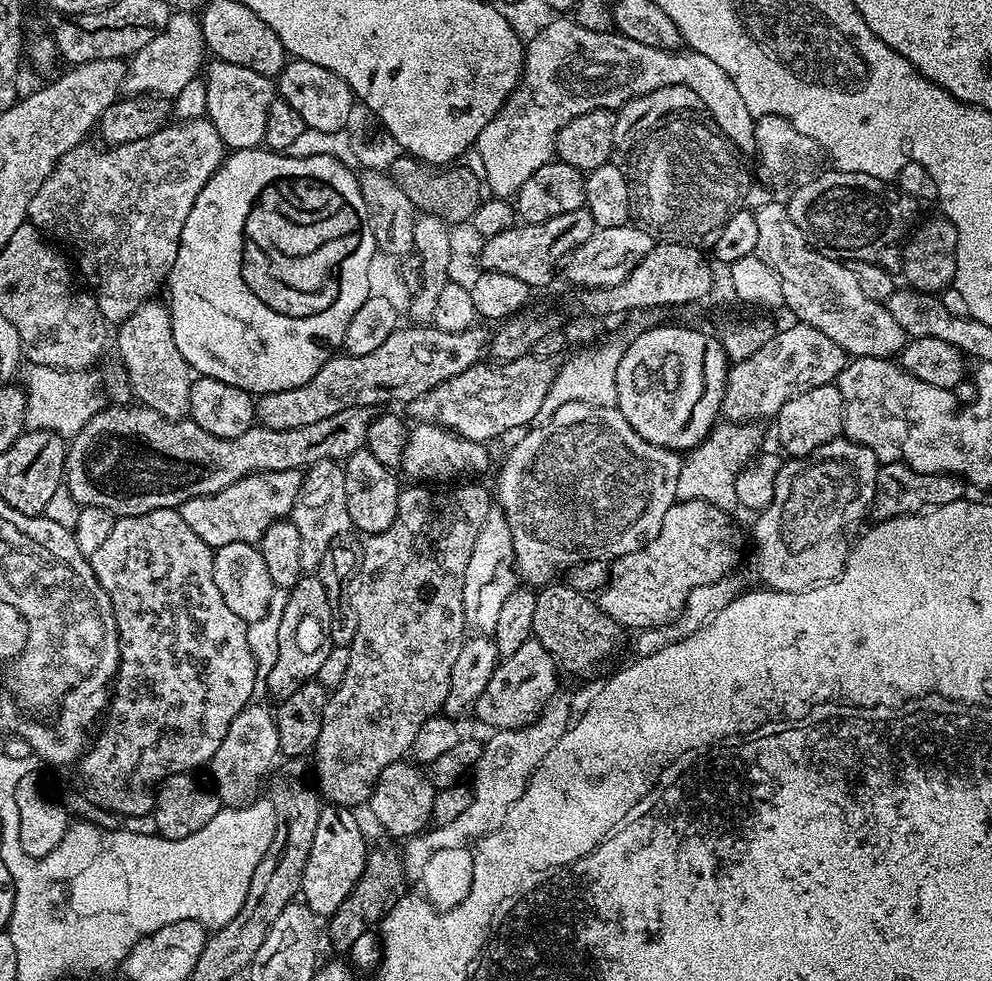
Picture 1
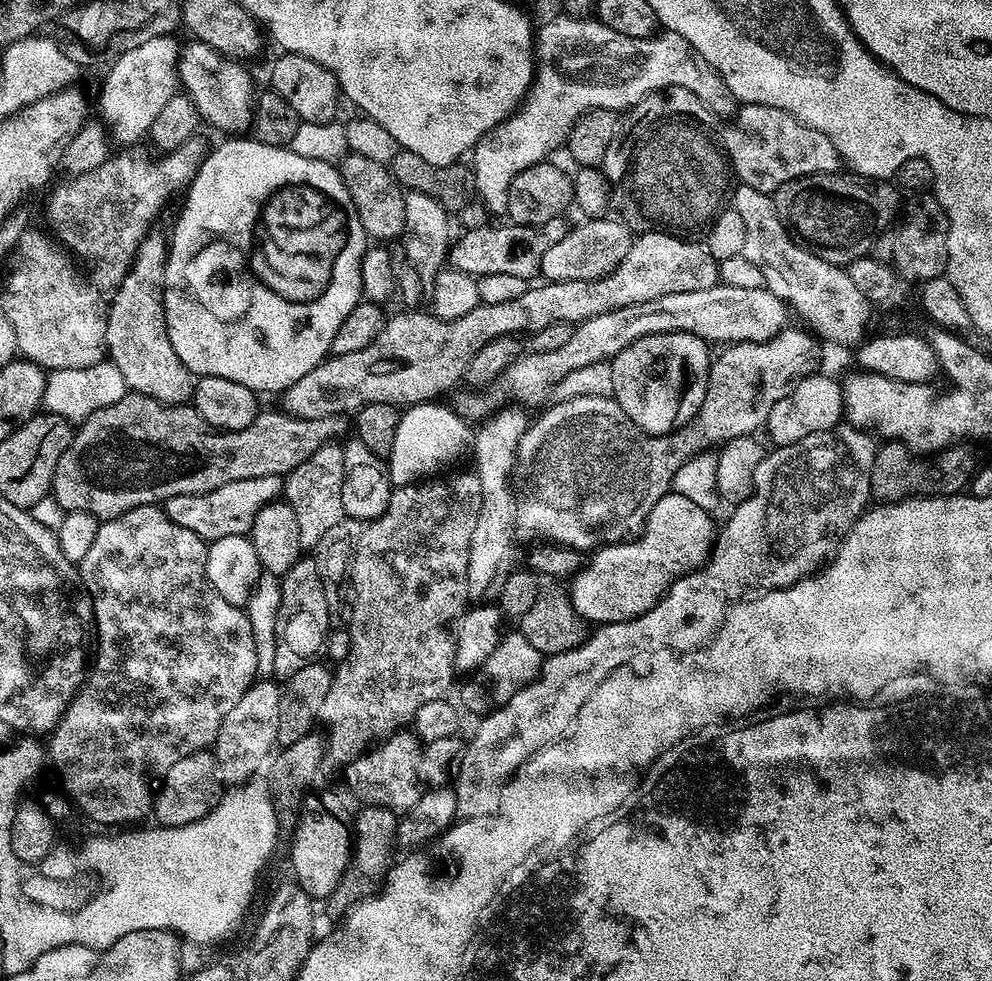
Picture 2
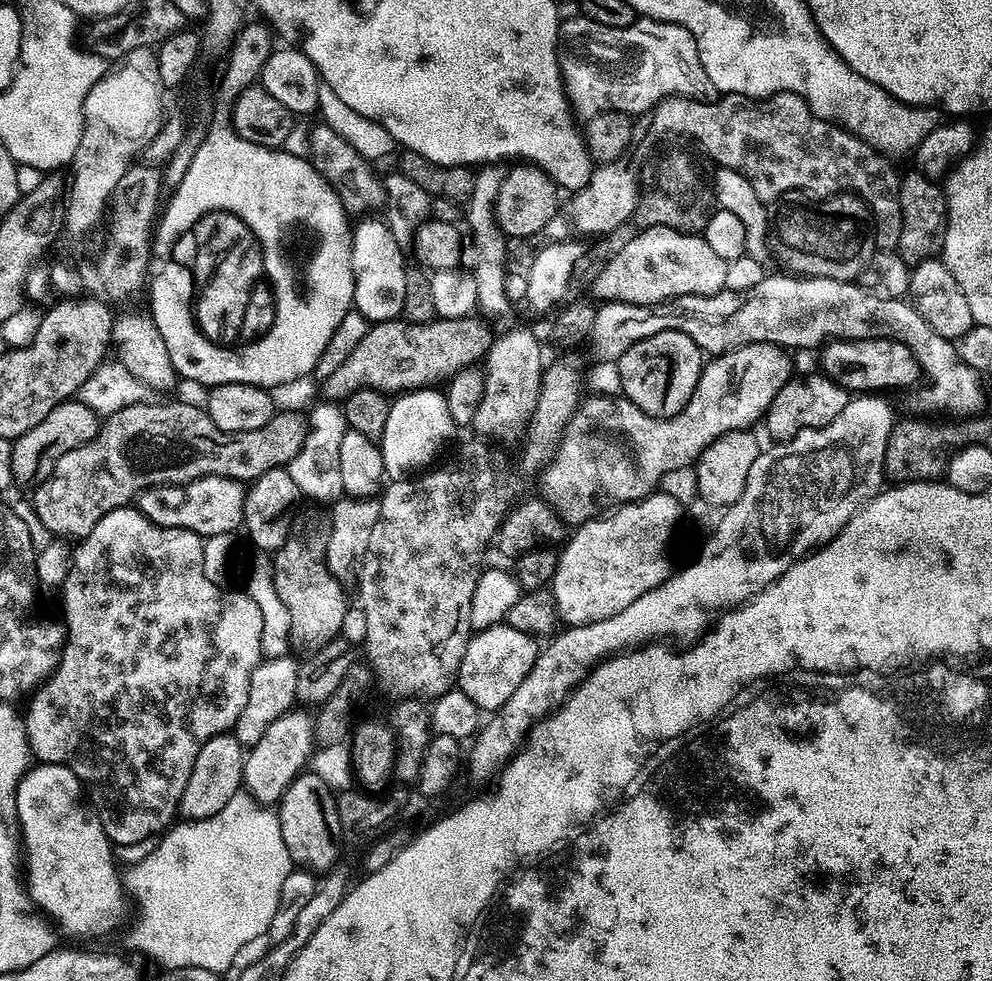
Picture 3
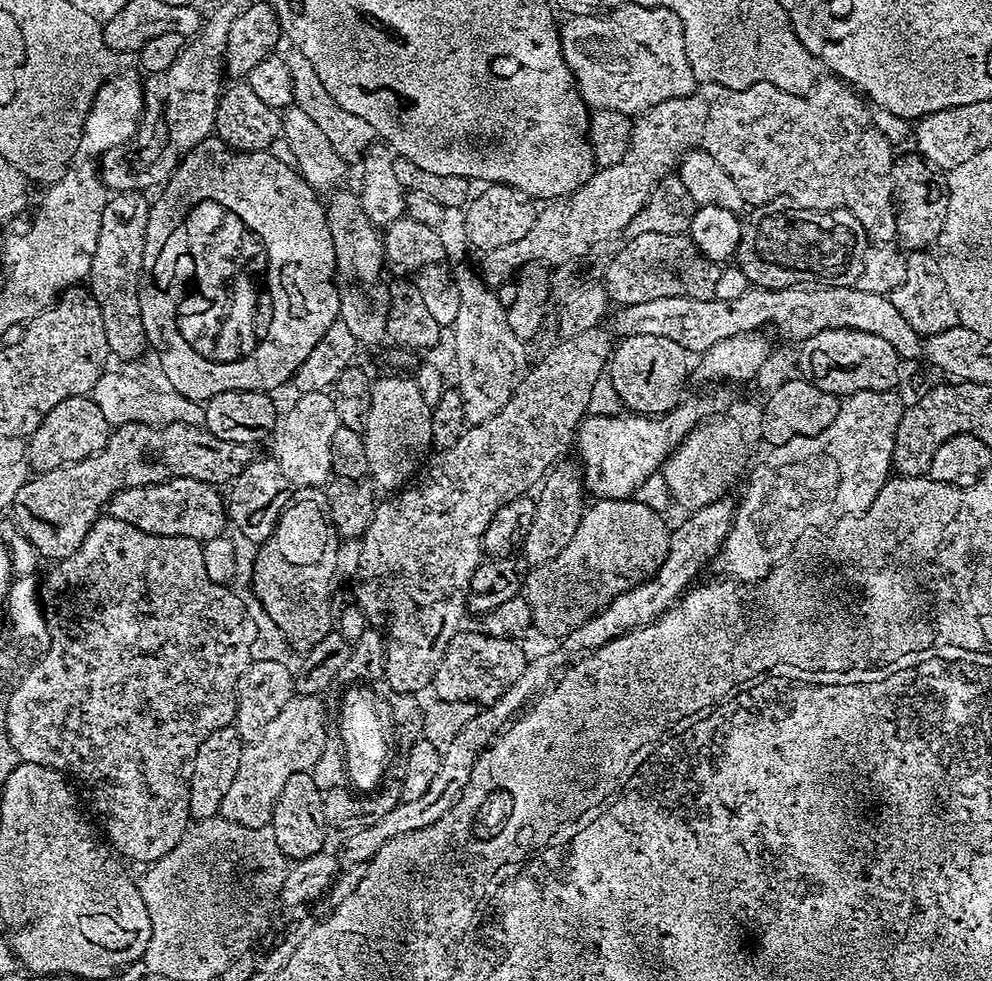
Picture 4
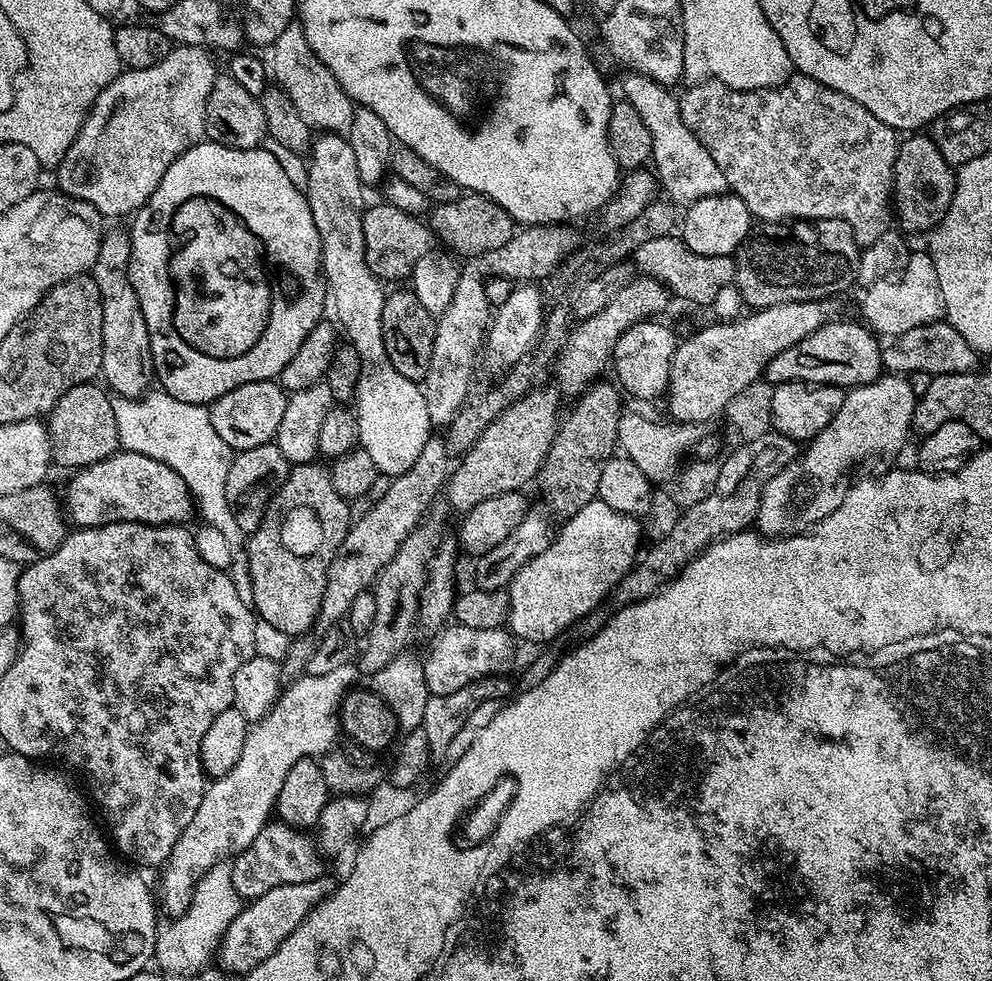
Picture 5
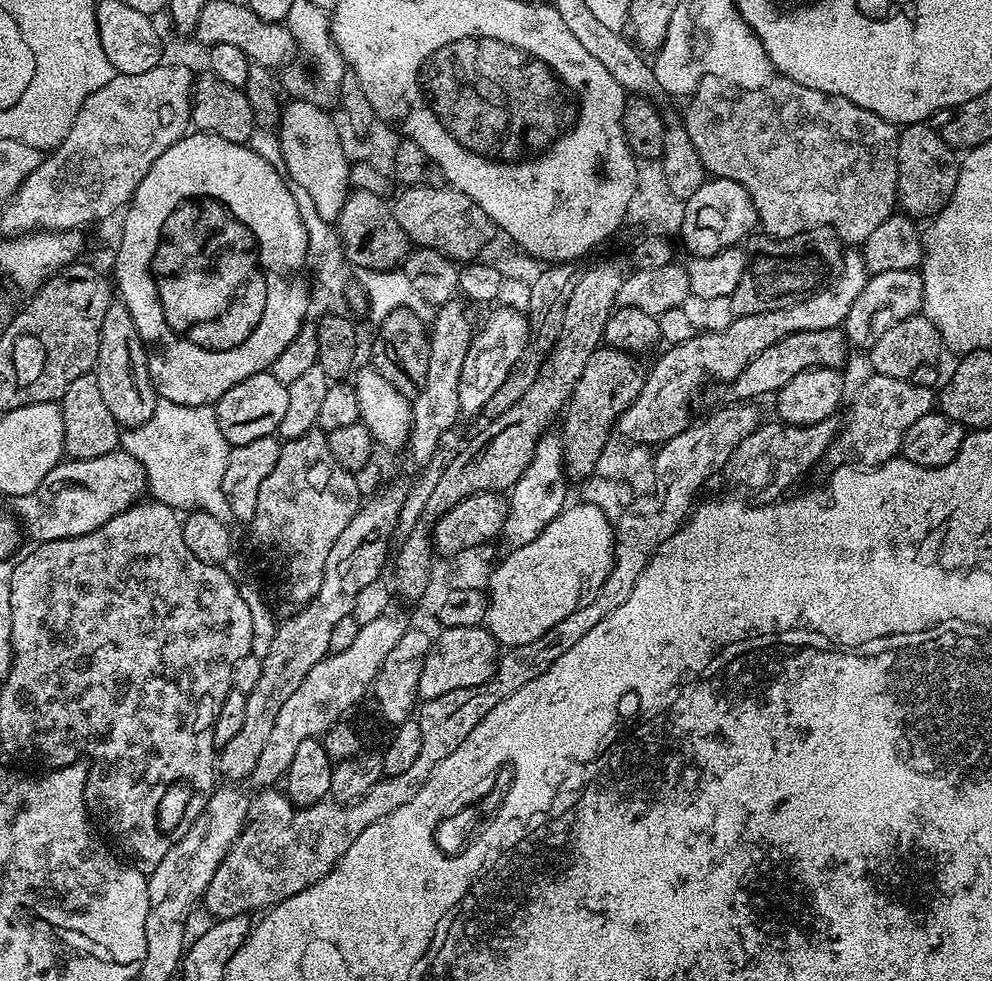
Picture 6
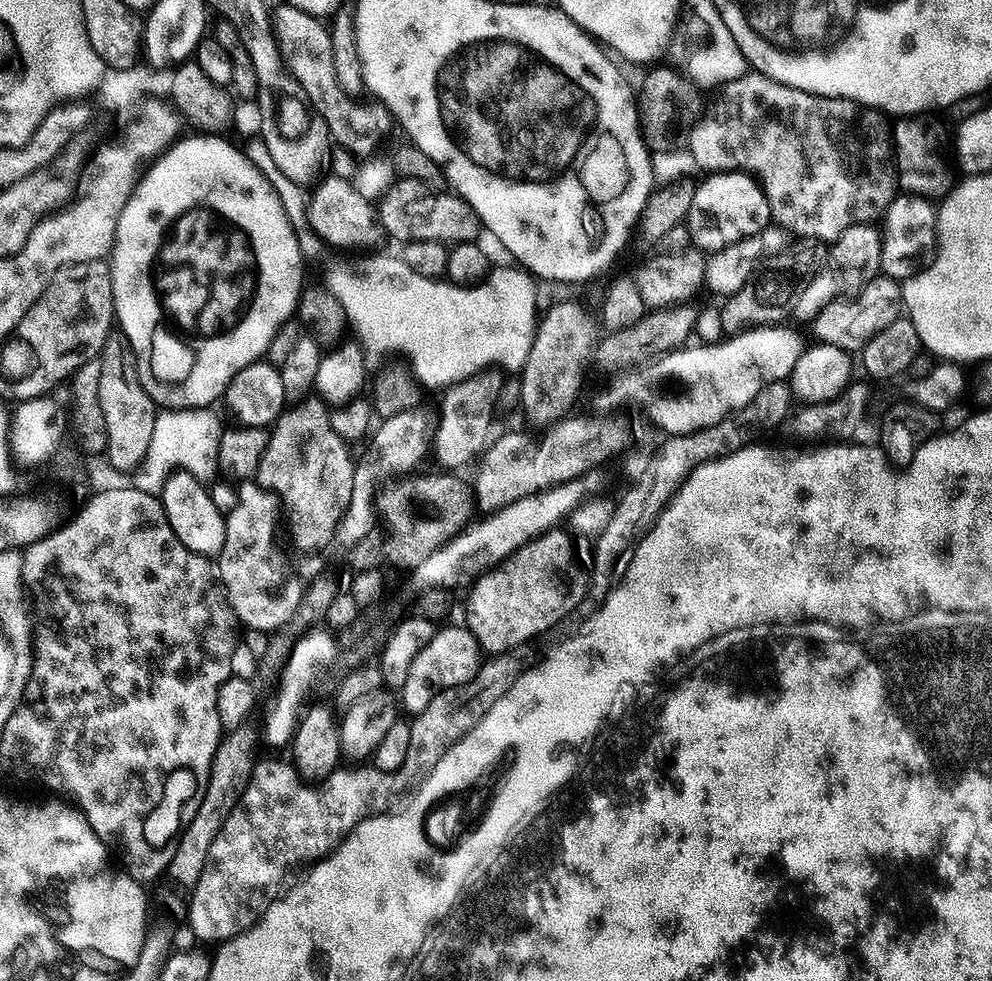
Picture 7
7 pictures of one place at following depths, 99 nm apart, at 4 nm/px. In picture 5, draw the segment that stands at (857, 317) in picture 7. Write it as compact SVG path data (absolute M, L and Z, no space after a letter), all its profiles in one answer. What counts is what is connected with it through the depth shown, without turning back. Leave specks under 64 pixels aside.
M927 251L909 253L904 267L867 285L862 298L863 321L877 335L895 338L920 325L937 323L944 313L941 287L938 286L937 270Z

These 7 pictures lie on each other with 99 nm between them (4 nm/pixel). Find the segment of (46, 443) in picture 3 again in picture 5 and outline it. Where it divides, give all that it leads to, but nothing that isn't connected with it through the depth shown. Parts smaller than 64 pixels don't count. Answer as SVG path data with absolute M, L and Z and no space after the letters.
M93 381L71 387L52 407L46 420L51 451L57 466L79 470L96 461L102 461L118 449L122 430L114 417L111 395Z

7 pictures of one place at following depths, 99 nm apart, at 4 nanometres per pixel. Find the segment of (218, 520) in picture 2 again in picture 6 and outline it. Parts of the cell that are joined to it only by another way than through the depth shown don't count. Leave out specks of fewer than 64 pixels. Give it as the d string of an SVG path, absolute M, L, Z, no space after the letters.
M117 450L112 453L103 454L98 458L86 458L76 460L64 458L60 463L54 465L53 469L38 483L37 488L15 501L15 511L18 513L19 523L23 531L33 536L33 541L43 542L46 540L69 540L75 536L85 536L98 526L110 522L118 514L122 514L133 504L139 504L145 499L148 492L148 473L145 465L136 456L128 452Z

